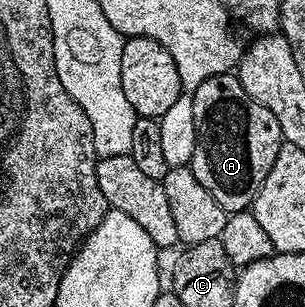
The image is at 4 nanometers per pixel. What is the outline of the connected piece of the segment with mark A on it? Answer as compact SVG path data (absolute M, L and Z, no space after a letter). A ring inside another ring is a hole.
M233 73L207 77L191 94L193 131L197 135L191 166L199 185L219 201L226 213L252 208L259 185L271 173L283 142L275 113L252 99Z

